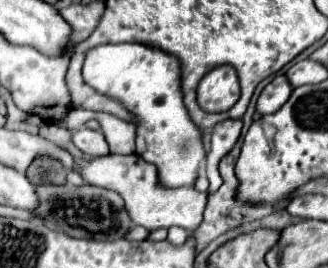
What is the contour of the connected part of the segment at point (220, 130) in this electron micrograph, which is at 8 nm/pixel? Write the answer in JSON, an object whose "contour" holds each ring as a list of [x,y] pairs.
{"contour":[[[226,119],[226,121],[218,123],[212,131],[212,147],[210,147],[208,161],[206,161],[206,175],[208,175],[210,187],[214,187],[214,191],[222,185],[222,177],[218,173],[218,163],[234,147],[234,143],[240,137],[240,131],[242,131],[242,119]]]}

